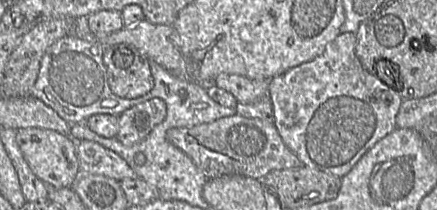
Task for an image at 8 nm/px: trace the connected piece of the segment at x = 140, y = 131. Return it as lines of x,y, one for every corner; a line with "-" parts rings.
153,98
135,105
118,116
119,130
116,138
125,146
132,146
147,137
167,114
165,102

